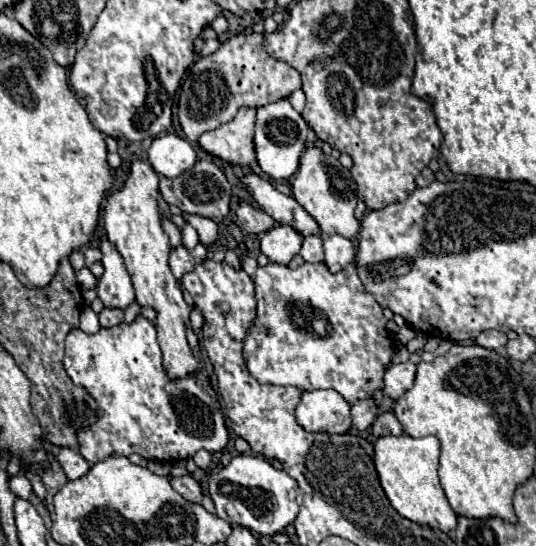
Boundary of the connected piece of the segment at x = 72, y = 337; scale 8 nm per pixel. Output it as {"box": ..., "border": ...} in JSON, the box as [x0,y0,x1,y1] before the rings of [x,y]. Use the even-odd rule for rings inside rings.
{"box":[64,316,226,464],"border":[[[136,316],[130,324],[120,322],[116,328],[100,328],[96,334],[74,328],[66,336],[64,364],[72,382],[82,384],[98,404],[98,420],[76,432],[78,452],[88,464],[106,456],[130,454],[178,462],[192,458],[202,448],[212,454],[226,448],[224,414],[208,376],[198,370],[186,378],[170,380],[162,366],[156,326],[148,318]]]}

